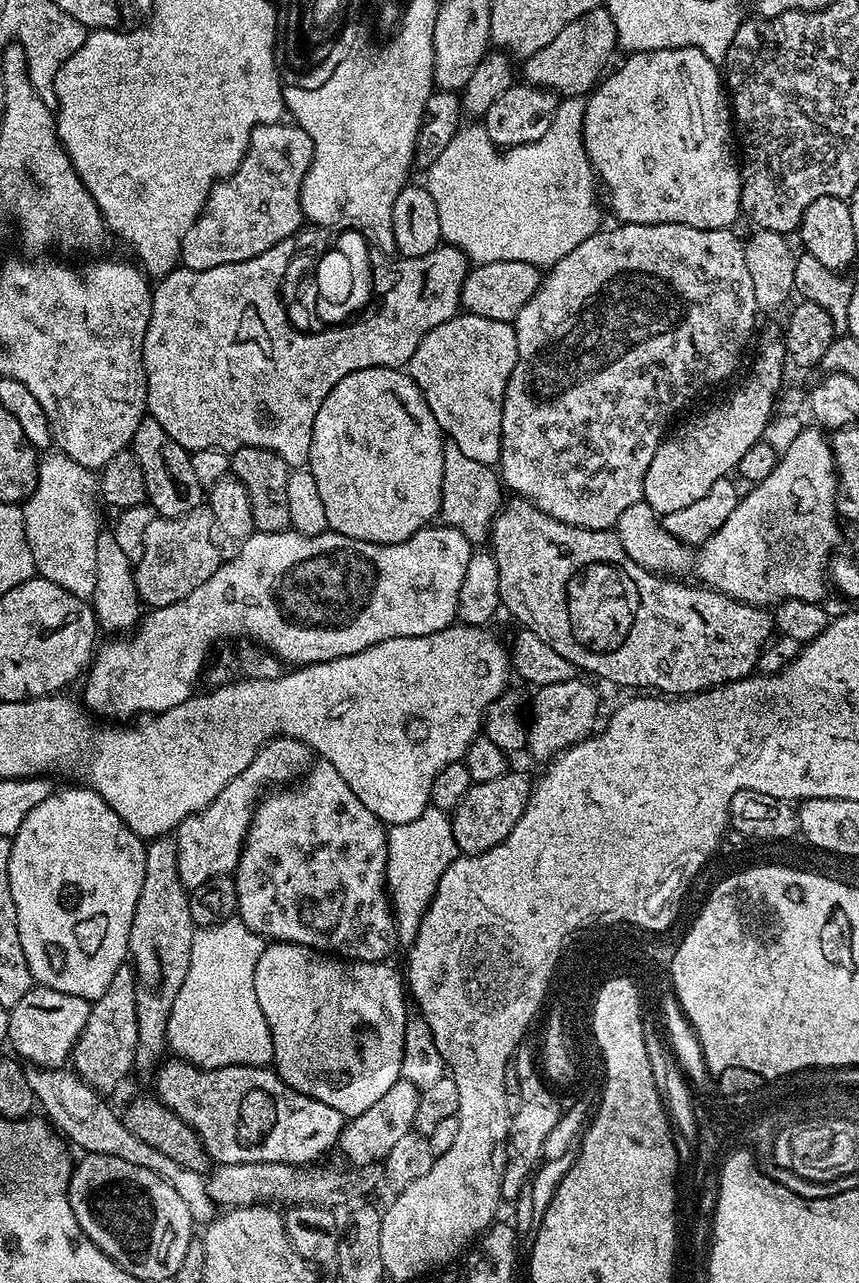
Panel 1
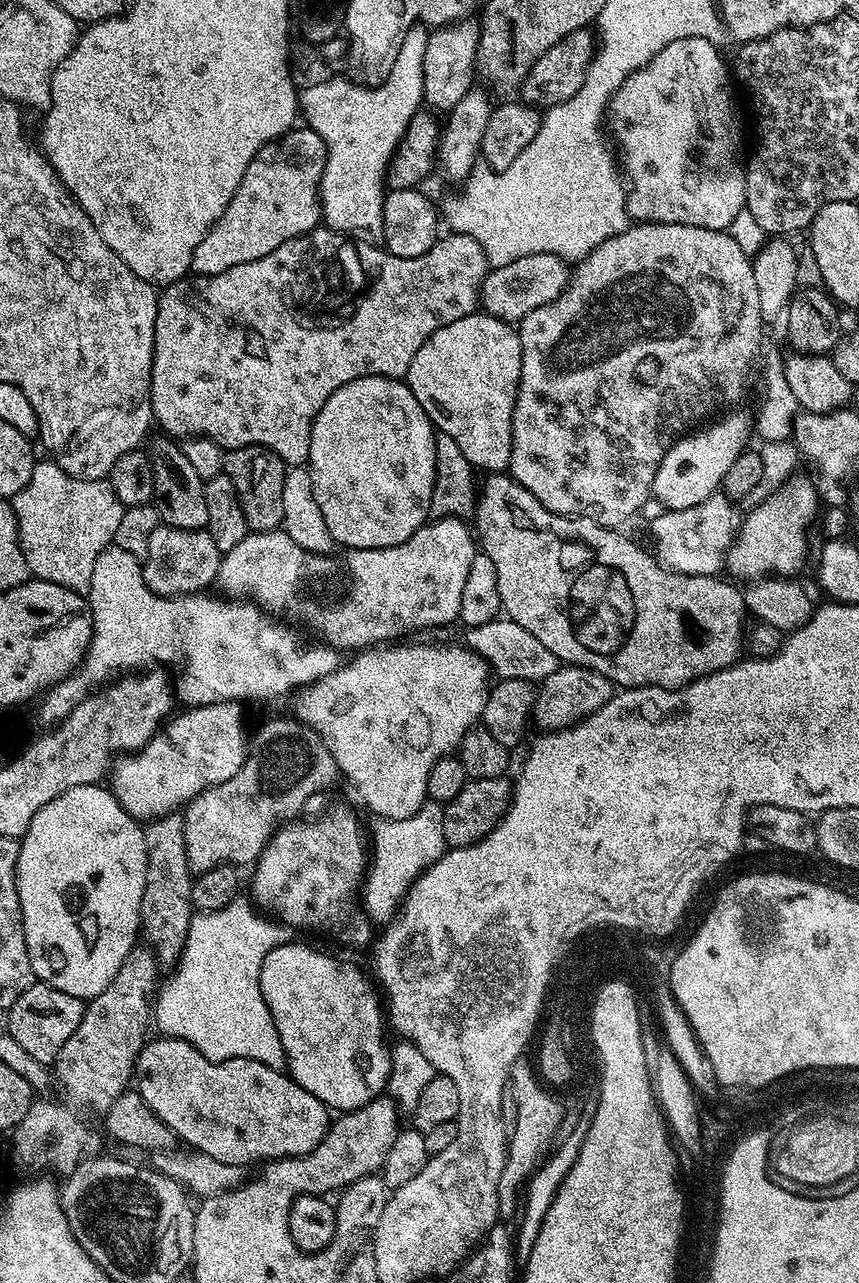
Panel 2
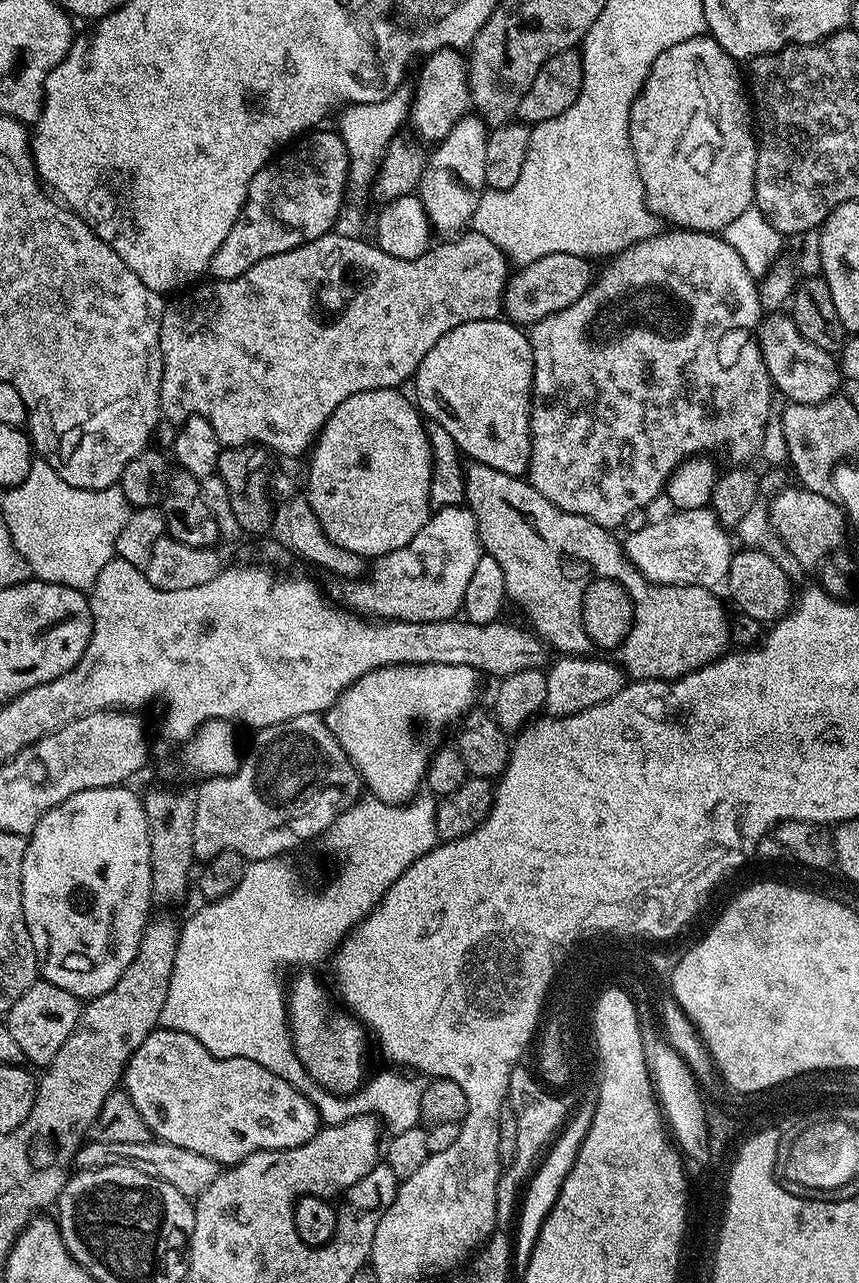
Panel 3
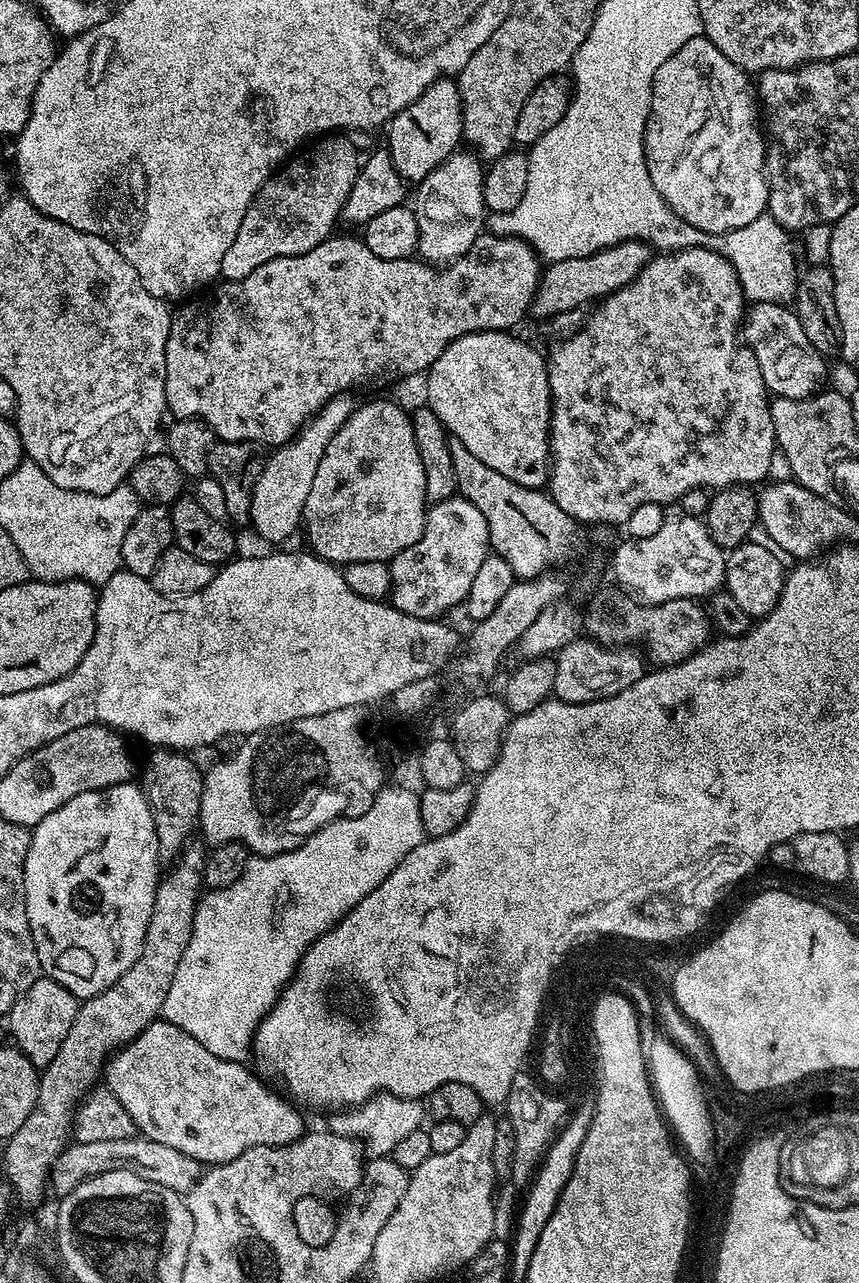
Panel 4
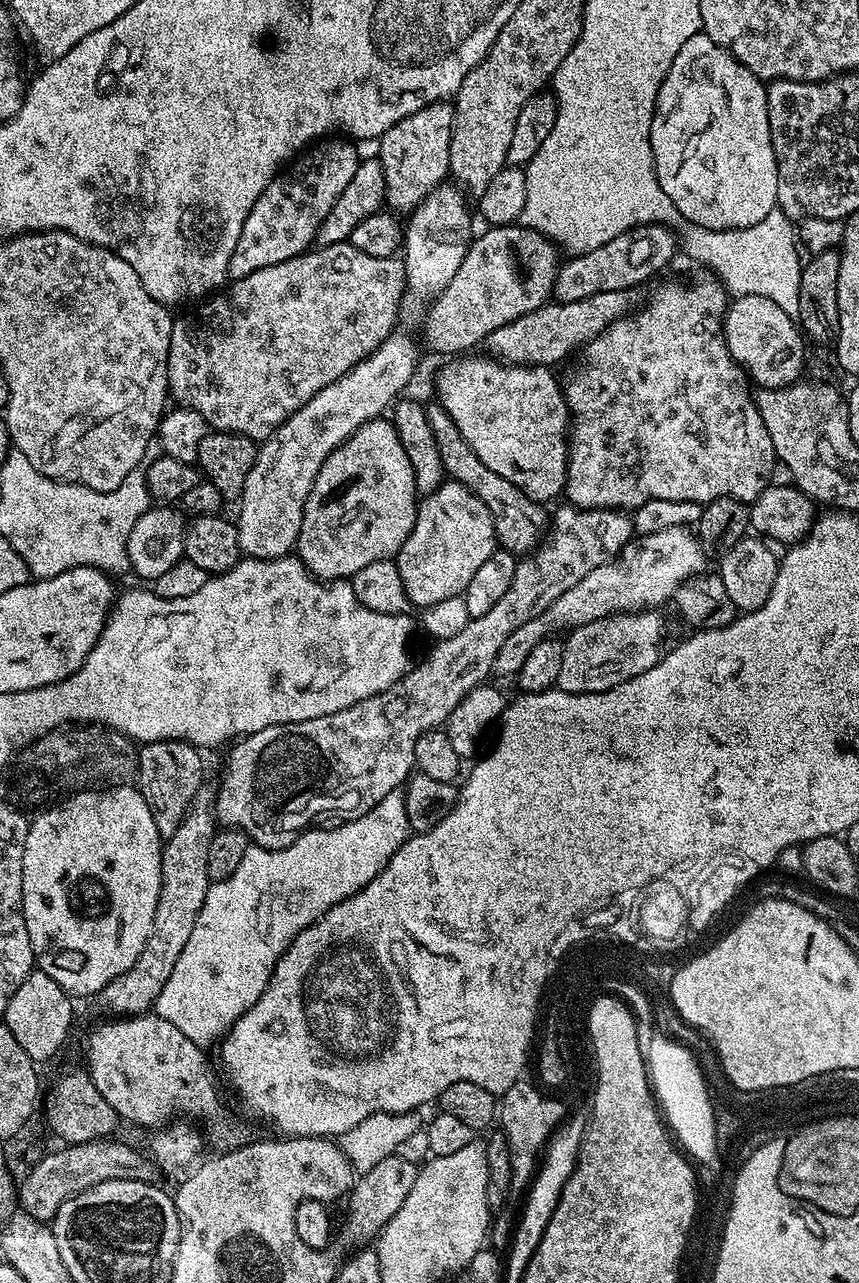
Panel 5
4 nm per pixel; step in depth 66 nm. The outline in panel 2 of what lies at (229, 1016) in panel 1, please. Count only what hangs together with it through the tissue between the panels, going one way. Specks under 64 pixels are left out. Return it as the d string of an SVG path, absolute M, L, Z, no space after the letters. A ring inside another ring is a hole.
M237 898L221 909L213 912L201 911L193 915L190 933L192 988L168 988L159 993L154 1004L155 1027L157 1024L163 1035L190 1042L194 1050L198 1050L207 1060L213 1062L246 1058L257 1060L271 1068L280 1068L284 1064L282 1038L278 1036L274 1018L260 989L260 971L268 951L277 948L279 944L289 943L288 935L290 932L285 925L269 918L248 898Z

